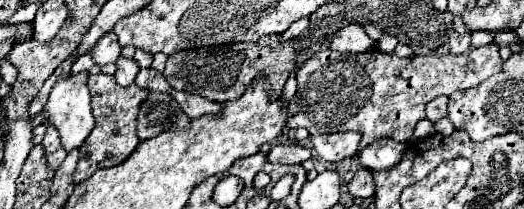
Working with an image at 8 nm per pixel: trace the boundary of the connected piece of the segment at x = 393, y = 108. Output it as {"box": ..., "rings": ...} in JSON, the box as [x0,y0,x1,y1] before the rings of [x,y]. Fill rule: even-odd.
{"box":[287,44,501,150],"rings":[[[487,44],[481,48],[471,46],[469,52],[459,56],[413,56],[399,58],[397,54],[385,54],[379,50],[367,50],[361,54],[335,52],[331,48],[317,52],[297,70],[297,92],[289,102],[287,126],[303,126],[309,134],[331,134],[331,132],[361,132],[361,150],[379,138],[393,138],[407,142],[413,136],[415,124],[425,118],[425,104],[437,96],[451,96],[457,90],[473,88],[501,70],[499,46]]]}

